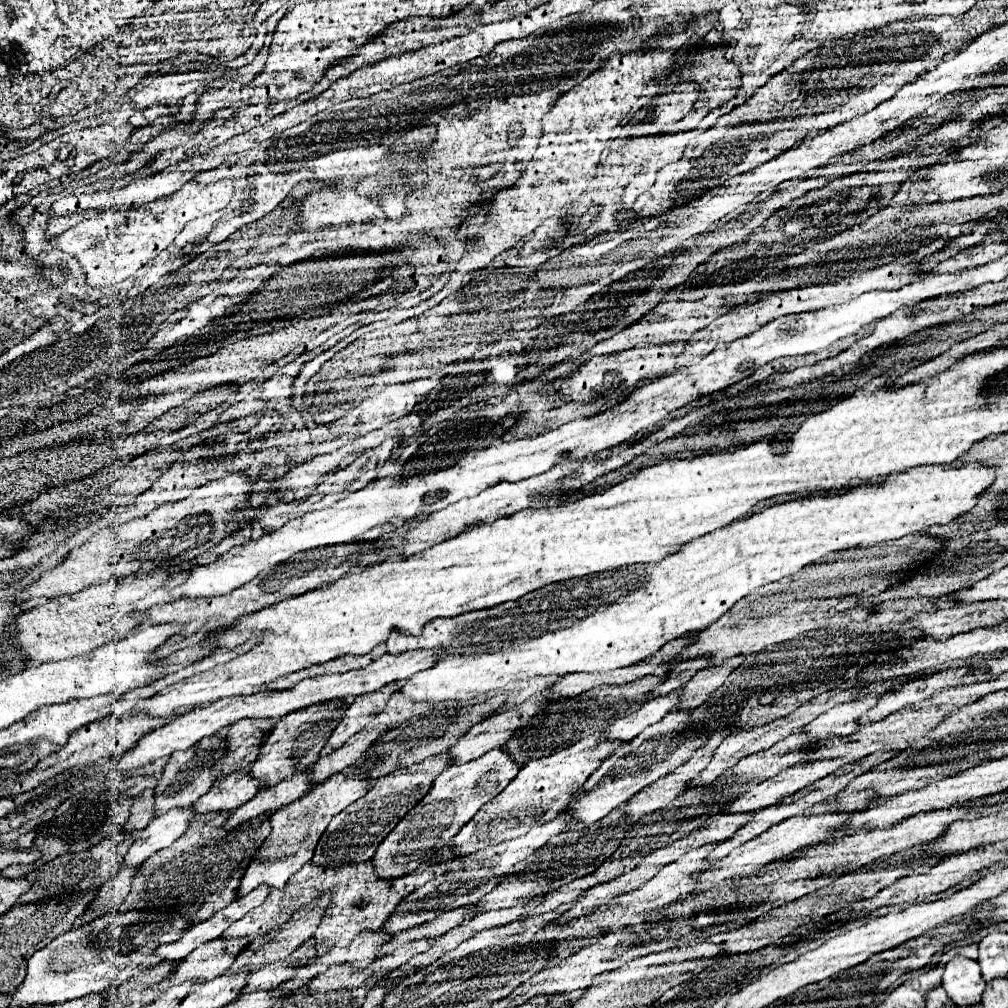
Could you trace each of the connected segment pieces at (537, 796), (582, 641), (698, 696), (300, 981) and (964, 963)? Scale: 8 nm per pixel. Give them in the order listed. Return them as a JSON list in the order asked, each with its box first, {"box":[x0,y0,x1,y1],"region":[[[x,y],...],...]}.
[{"box":[451,732,619,856],"region":[[[595,732],[573,746],[555,752],[547,758],[533,760],[525,764],[519,774],[509,782],[509,786],[491,802],[487,802],[453,838],[451,838],[451,854],[453,856],[467,856],[477,850],[483,850],[487,846],[495,846],[507,840],[513,840],[517,836],[523,836],[525,832],[533,830],[535,826],[541,826],[549,820],[553,820],[557,814],[561,814],[571,798],[571,792],[579,788],[599,766],[601,762],[611,756],[619,740],[607,740],[601,732]]]},{"box":[387,464,993,702],"region":[[[973,464],[961,468],[919,466],[903,474],[891,474],[869,482],[859,480],[843,494],[807,496],[775,504],[759,514],[737,520],[727,528],[719,528],[707,536],[683,544],[679,552],[665,556],[657,564],[639,564],[567,580],[563,584],[551,584],[511,604],[499,604],[489,610],[459,614],[451,620],[439,618],[425,624],[419,636],[407,636],[395,630],[387,640],[389,654],[397,656],[411,650],[435,650],[439,656],[431,668],[407,678],[397,694],[415,702],[465,702],[483,692],[505,688],[511,680],[565,676],[571,672],[597,674],[637,664],[639,660],[655,654],[669,640],[707,628],[737,600],[751,594],[755,588],[793,576],[803,566],[817,562],[831,552],[875,546],[925,530],[933,524],[947,524],[955,520],[975,506],[977,494],[991,486],[993,480],[993,472],[981,470],[981,466]]]},{"box":[679,662,737,710],"region":[[[725,662],[725,664],[721,664],[721,666],[711,666],[711,668],[703,668],[703,670],[699,670],[679,692],[679,698],[681,698],[681,702],[679,702],[679,708],[681,710],[687,710],[687,708],[697,708],[699,704],[703,704],[707,698],[709,698],[709,694],[713,692],[713,690],[717,690],[723,682],[725,682],[725,678],[731,674],[731,670],[735,668],[737,664],[733,664],[733,662]]]},{"box":[273,930,391,997],"region":[[[379,930],[363,931],[348,946],[333,947],[311,964],[299,968],[293,979],[280,984],[273,992],[280,997],[284,991],[299,989],[313,977],[323,974],[332,965],[348,964],[353,967],[365,967],[377,957],[379,946],[389,940],[391,940],[391,936],[387,936]]]},{"box":[943,956,985,1006],"region":[[[955,956],[953,960],[949,960],[943,972],[943,988],[947,996],[959,1006],[979,1002],[985,988],[979,964],[965,956]]]}]

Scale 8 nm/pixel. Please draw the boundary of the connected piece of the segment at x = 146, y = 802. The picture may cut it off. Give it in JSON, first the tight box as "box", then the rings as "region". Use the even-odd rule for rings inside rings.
{"box":[125,790,153,830],"region":[[[145,790],[143,794],[135,796],[129,820],[125,824],[125,830],[141,830],[147,826],[153,818],[153,790]]]}

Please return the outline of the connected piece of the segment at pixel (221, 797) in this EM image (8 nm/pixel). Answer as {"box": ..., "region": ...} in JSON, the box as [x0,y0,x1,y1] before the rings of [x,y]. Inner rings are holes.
{"box":[191,770,261,814],"region":[[[249,770],[235,772],[235,776],[225,776],[223,780],[217,780],[211,790],[191,806],[191,810],[195,814],[233,812],[235,808],[251,800],[251,796],[259,792],[259,788],[261,784],[249,776]]]}

